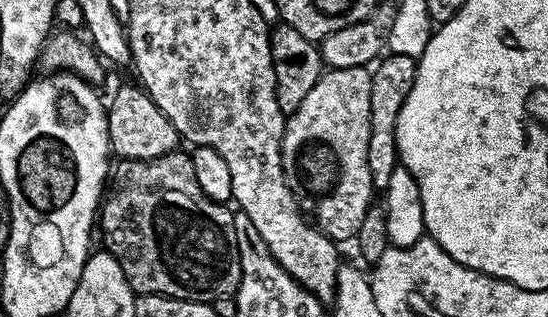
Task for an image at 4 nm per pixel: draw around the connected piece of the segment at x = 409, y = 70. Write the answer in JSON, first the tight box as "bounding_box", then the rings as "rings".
{"bounding_box":[366,53,417,192],"rings":[[[389,53],[375,63],[370,84],[370,140],[366,160],[370,164],[370,180],[377,191],[382,192],[390,184],[390,172],[398,165],[396,153],[396,125],[398,112],[402,112],[402,104],[406,104],[406,96],[410,96],[410,88],[416,79],[417,59],[401,54]]]}

